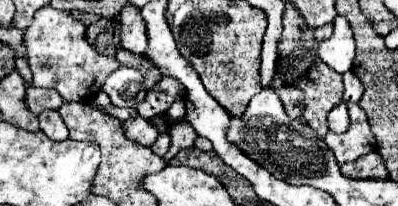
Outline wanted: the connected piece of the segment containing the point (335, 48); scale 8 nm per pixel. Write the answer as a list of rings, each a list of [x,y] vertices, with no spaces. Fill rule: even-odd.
[[[337,16],[333,21],[332,37],[320,42],[316,56],[338,73],[346,73],[354,63],[354,39],[350,24],[345,17]]]

